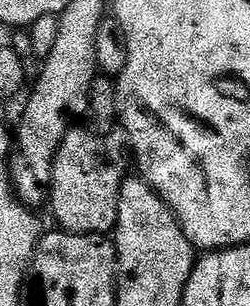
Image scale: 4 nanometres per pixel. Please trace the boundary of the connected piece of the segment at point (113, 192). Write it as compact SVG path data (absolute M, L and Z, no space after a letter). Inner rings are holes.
M73 126L72 130L66 133L56 154L56 160L52 166L50 208L52 207L53 217L60 222L57 223L59 230L67 231L69 235L108 235L116 230L122 175L116 172L115 165L108 160L108 155L100 144L101 136L87 126L86 128L80 126Z

